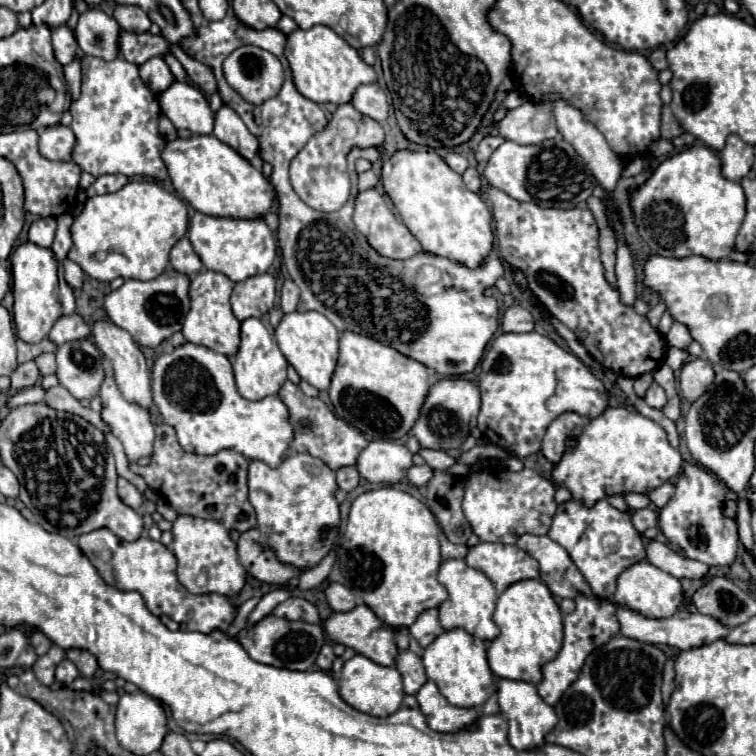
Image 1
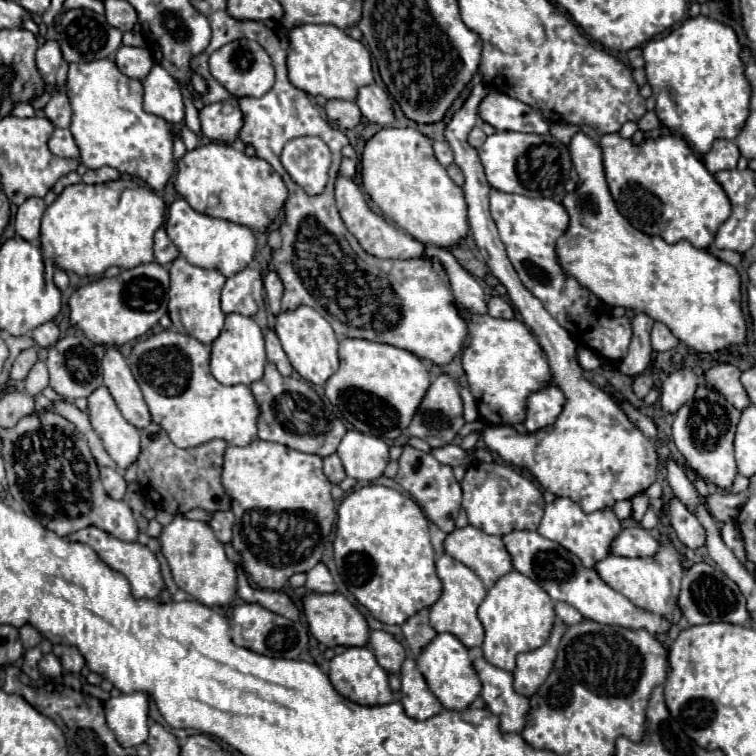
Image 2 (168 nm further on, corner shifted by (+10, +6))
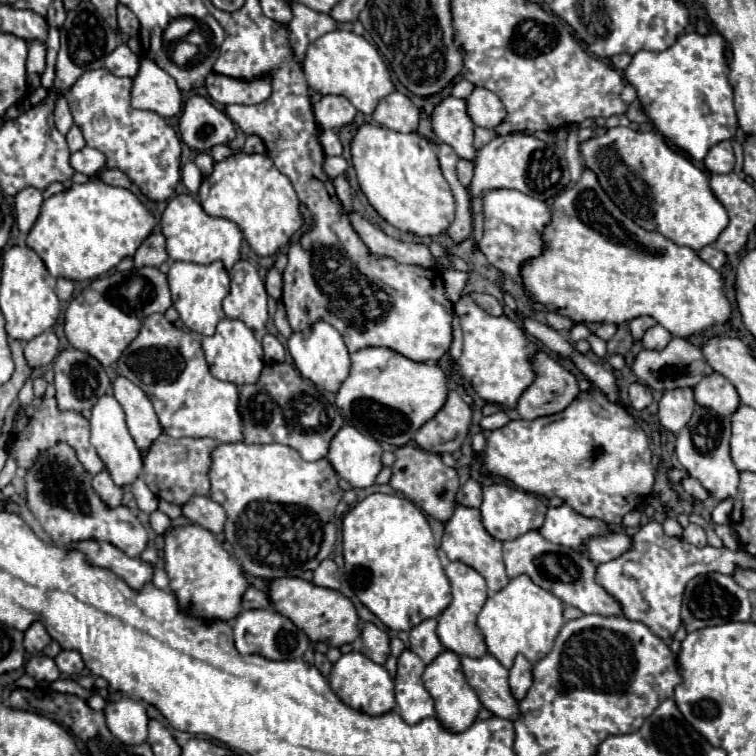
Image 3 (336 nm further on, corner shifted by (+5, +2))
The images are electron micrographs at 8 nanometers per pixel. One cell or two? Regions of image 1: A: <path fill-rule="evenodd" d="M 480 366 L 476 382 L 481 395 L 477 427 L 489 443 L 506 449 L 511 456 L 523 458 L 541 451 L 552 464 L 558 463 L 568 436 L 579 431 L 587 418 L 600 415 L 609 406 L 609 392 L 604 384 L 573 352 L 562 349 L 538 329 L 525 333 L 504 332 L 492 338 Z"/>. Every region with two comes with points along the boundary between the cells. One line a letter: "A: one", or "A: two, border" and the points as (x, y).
A: two, border (585, 419), (574, 410), (561, 412), (545, 429), (540, 440), (541, 450)

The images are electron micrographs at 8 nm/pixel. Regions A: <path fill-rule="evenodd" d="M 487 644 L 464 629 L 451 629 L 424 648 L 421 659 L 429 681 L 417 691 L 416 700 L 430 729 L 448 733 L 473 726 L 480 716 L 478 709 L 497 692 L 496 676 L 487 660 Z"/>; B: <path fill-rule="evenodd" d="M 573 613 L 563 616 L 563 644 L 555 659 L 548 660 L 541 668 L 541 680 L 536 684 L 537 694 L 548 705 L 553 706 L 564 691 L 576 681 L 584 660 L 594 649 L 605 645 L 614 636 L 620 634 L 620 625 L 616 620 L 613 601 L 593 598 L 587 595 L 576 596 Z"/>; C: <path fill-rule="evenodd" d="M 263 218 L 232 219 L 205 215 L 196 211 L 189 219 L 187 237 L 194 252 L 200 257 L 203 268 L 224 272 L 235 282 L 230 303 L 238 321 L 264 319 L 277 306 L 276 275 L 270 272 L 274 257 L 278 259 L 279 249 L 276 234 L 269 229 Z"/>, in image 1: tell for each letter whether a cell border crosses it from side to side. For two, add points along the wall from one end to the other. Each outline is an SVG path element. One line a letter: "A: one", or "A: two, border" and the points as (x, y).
A: two, border (429, 681), (431, 680), (435, 684), (439, 692), (451, 704), (477, 709)
B: one
C: two, border (269, 271), (254, 274), (244, 280), (235, 282)

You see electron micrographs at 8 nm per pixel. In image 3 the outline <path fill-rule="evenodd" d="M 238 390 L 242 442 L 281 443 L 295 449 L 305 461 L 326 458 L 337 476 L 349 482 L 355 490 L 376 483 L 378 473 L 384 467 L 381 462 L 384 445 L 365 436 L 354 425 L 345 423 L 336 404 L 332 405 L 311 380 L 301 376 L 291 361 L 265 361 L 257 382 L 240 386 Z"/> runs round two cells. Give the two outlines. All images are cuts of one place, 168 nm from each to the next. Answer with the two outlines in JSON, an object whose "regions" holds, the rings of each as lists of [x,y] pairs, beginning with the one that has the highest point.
{"regions":[[[[289,360],[283,363],[265,361],[257,382],[240,386],[238,390],[238,411],[241,416],[243,432],[242,442],[247,444],[281,443],[295,449],[305,461],[318,461],[318,459],[326,458],[331,439],[345,424],[345,418],[336,404],[332,405],[311,380],[301,376],[299,370]]],[[[345,423],[331,439],[326,459],[339,478],[349,482],[355,490],[376,483],[378,473],[384,467],[381,456],[384,445],[371,436]]]]}

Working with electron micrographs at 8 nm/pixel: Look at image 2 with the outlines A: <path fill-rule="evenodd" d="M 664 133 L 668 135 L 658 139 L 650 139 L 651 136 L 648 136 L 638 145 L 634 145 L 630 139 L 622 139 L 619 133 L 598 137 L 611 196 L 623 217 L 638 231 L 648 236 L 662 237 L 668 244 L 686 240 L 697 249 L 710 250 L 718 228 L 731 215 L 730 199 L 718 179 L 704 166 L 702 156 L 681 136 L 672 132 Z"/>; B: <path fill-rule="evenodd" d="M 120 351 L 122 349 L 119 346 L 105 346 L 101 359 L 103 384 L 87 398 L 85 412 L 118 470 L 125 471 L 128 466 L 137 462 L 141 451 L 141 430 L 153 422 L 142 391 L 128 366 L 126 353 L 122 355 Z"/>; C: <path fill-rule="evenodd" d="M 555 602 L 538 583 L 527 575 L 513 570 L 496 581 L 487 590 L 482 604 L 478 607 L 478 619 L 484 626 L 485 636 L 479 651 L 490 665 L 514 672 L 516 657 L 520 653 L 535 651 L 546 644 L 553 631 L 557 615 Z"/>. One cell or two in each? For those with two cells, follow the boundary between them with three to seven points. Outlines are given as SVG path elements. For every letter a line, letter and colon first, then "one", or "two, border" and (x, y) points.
A: one
B: two, border (103, 383), (121, 414), (140, 430)
C: one

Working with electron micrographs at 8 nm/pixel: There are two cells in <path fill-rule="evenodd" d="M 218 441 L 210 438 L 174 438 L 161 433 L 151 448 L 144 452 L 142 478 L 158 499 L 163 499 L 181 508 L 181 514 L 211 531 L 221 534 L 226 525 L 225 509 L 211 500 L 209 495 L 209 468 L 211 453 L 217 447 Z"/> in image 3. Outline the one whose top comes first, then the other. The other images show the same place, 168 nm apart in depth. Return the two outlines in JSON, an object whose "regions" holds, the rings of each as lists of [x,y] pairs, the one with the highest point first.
{"regions":[[[[161,433],[151,448],[144,452],[142,478],[158,499],[182,506],[194,496],[208,496],[211,453],[218,441],[210,438],[174,438]]],[[[194,496],[190,501],[180,506],[181,514],[211,531],[221,534],[226,525],[227,513],[225,509],[211,500],[208,496]]]]}

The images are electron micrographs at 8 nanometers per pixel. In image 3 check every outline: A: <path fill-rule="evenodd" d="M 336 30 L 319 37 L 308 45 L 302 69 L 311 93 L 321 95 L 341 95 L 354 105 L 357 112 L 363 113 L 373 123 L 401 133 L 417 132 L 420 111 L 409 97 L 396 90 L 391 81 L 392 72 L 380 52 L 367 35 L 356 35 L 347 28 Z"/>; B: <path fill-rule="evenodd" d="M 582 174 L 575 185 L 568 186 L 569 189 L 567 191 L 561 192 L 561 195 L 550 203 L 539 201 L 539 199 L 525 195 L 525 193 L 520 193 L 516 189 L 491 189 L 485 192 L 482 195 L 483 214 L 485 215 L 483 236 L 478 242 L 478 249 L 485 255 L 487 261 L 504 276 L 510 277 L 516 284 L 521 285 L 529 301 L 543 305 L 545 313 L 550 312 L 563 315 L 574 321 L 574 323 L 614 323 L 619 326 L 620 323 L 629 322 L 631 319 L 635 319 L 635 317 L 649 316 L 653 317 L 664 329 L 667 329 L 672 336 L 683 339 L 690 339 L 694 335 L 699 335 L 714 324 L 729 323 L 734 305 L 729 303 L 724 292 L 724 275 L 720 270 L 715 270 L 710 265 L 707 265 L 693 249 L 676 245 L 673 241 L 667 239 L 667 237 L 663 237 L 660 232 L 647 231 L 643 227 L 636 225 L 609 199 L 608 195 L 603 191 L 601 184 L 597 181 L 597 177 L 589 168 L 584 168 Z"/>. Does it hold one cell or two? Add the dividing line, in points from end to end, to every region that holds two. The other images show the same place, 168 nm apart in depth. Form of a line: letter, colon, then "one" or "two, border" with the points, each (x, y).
A: two, border (396, 90), (387, 94), (376, 105), (370, 118)
B: two, border (549, 203), (550, 219), (541, 232), (542, 251), (520, 265), (521, 284)

